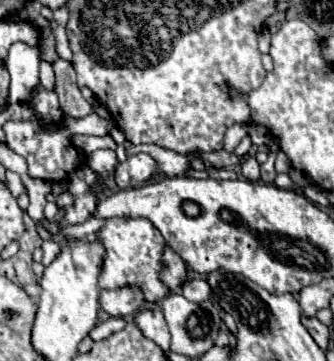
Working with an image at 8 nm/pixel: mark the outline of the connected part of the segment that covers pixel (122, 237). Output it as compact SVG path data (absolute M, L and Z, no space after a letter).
M112 217L96 233L96 239L104 245L100 289L118 289L124 285L138 283L146 301L150 303L160 301L168 295L168 287L158 279L158 271L162 267L160 255L164 249L164 241L150 221L146 221L144 217Z

